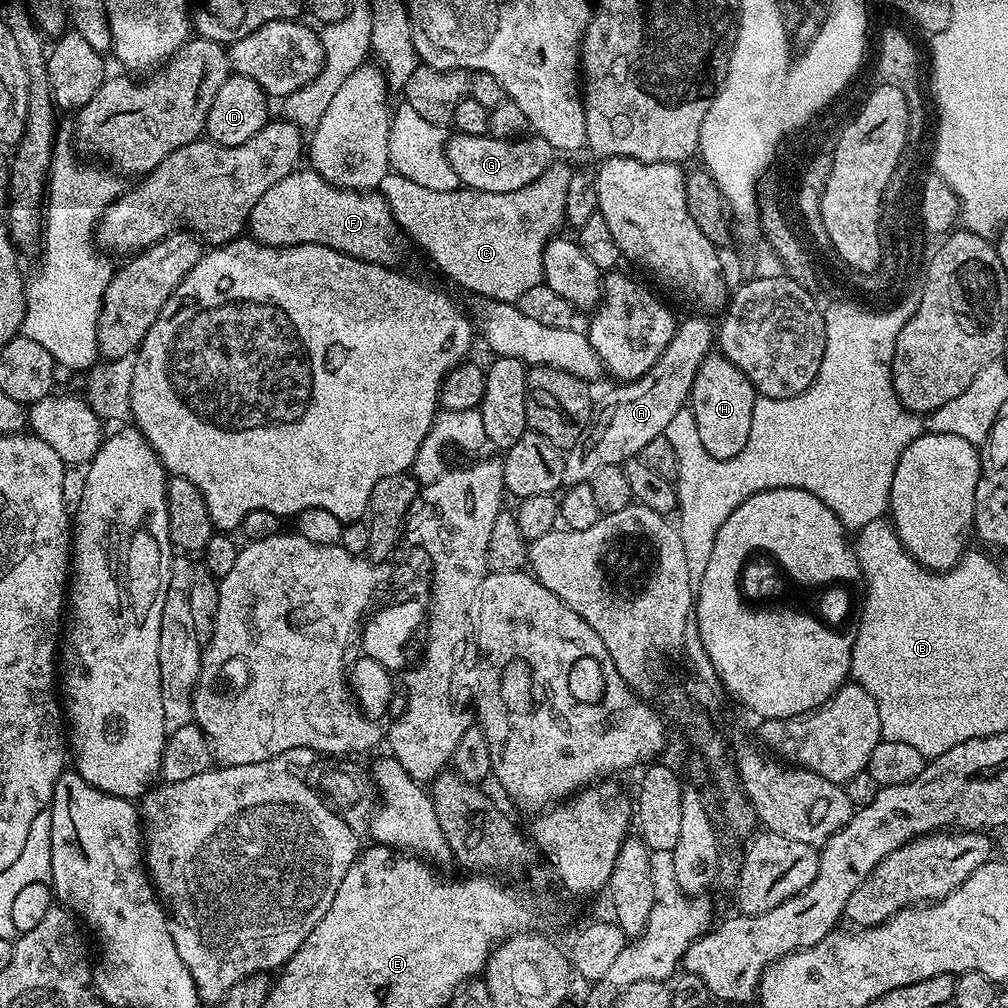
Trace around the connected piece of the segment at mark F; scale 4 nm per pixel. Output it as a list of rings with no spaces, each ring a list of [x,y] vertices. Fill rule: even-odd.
[[[308,166],[291,172],[286,178],[282,178],[282,182],[274,182],[274,186],[270,186],[270,190],[266,190],[262,198],[258,198],[254,210],[250,210],[246,228],[251,239],[258,241],[259,244],[269,244],[275,248],[285,248],[291,244],[330,246],[344,256],[353,256],[371,264],[385,266],[395,265],[397,263],[395,260],[400,256],[402,233],[383,196],[372,190],[356,192],[353,188],[339,188],[323,180]]]

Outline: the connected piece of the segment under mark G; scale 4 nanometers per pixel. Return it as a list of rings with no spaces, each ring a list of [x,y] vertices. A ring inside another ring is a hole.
[[[456,132],[447,137],[445,154],[463,187],[494,194],[506,194],[530,186],[554,162],[550,142],[539,134],[528,134],[509,142],[491,134],[471,136]]]

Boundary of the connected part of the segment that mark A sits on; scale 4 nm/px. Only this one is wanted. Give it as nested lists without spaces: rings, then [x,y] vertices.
[[[692,314],[689,320],[681,319],[676,325],[676,332],[670,338],[666,350],[662,350],[658,362],[654,362],[654,366],[650,366],[650,370],[646,374],[642,374],[642,378],[617,383],[612,386],[616,388],[610,389],[601,400],[599,397],[595,401],[592,417],[584,425],[582,434],[578,434],[578,442],[574,442],[574,446],[564,452],[565,485],[589,483],[592,476],[598,474],[598,470],[602,470],[602,466],[623,465],[624,461],[639,457],[642,449],[653,438],[663,436],[666,426],[670,426],[674,414],[678,414],[678,410],[682,410],[689,403],[692,383],[699,366],[704,357],[713,349],[714,324],[708,320],[711,319],[704,314]]]

